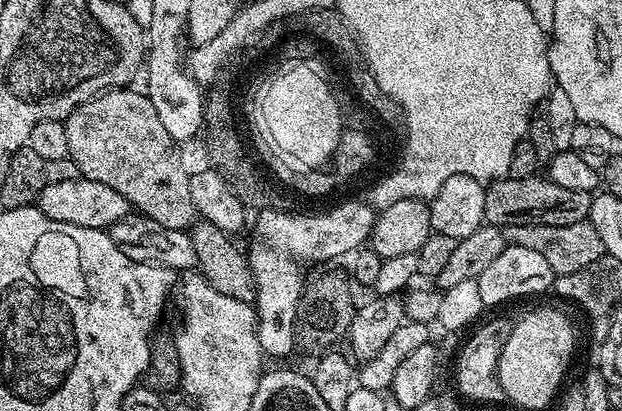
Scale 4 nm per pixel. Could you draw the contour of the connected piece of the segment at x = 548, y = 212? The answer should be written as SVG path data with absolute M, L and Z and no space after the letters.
M508 174L502 180L486 185L484 221L499 229L510 224L540 224L541 226L570 226L587 220L591 214L592 193L585 190L569 190L557 186L546 175L515 176Z

